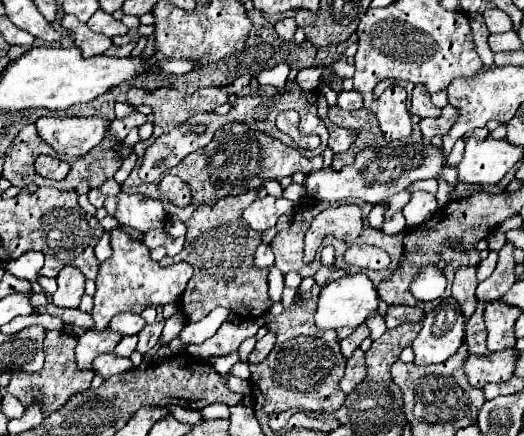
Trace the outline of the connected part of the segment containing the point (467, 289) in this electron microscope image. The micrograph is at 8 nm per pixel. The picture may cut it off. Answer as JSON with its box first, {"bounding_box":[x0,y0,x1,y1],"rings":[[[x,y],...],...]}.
{"bounding_box":[453,267,479,323],"rings":[[[459,267],[453,279],[453,299],[459,303],[465,323],[475,313],[475,307],[479,303],[475,297],[475,289],[479,285],[475,271],[477,271],[475,267]]]}

